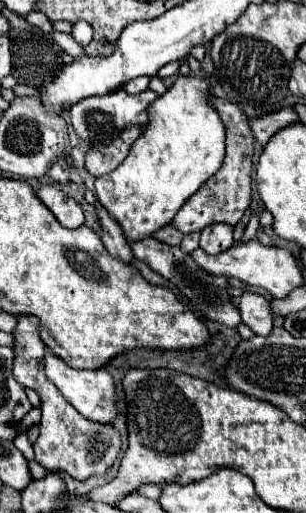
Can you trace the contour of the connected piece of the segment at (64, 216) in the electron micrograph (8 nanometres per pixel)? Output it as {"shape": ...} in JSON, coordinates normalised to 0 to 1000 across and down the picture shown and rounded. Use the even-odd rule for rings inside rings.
{"shape":[[[134,363],[121,370],[121,382],[173,413],[173,421],[193,429],[199,441],[212,441],[212,444],[258,444],[258,441],[271,441],[278,425],[271,425],[265,402],[239,386],[212,382],[193,366],[180,366],[180,363]]]}

